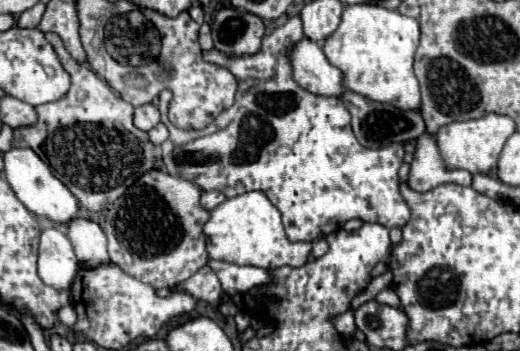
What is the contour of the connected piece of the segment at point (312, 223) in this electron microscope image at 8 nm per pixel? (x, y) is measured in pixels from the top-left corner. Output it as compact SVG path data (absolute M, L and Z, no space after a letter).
M292 16L286 20L286 24L266 34L262 40L262 52L258 54L228 58L218 50L204 52L206 62L224 66L236 76L236 102L216 120L212 134L202 134L202 130L182 132L172 126L168 118L162 118L170 130L168 140L160 146L168 174L180 176L202 190L220 190L226 198L234 198L250 190L264 192L282 212L282 222L292 242L312 242L322 234L328 236L354 218L362 222L378 222L386 228L402 228L410 220L410 210L400 194L398 178L398 168L404 160L402 144L390 144L380 150L364 148L350 128L350 112L342 100L316 96L292 80L290 54L294 44L298 44L302 38L302 20L300 16Z

